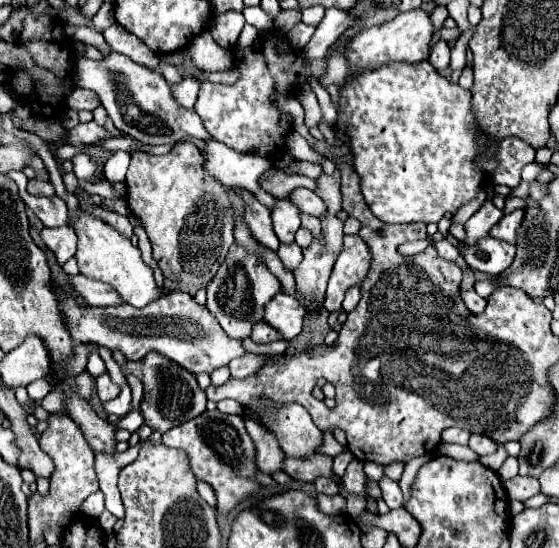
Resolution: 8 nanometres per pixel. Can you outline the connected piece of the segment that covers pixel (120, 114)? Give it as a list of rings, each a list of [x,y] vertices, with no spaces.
[[[113,52],[105,56],[103,62],[79,58],[73,80],[77,86],[91,88],[99,94],[101,104],[105,106],[109,118],[123,136],[127,134],[145,144],[175,144],[185,138],[197,138],[203,142],[213,140],[197,112],[177,104],[173,92],[169,90],[165,78],[159,72],[141,66],[127,56]]]

